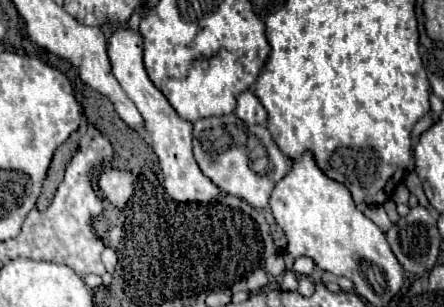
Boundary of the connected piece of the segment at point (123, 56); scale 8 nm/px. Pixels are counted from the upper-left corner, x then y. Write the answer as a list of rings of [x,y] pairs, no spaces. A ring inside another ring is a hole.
[[[116,30],[108,40],[108,56],[112,62],[112,72],[130,100],[136,104],[144,118],[144,128],[150,134],[152,148],[160,160],[160,168],[164,174],[164,188],[166,194],[176,202],[212,202],[220,200],[220,188],[202,174],[194,156],[192,156],[192,124],[182,120],[164,94],[152,84],[144,70],[142,62],[142,36],[132,30]]]

